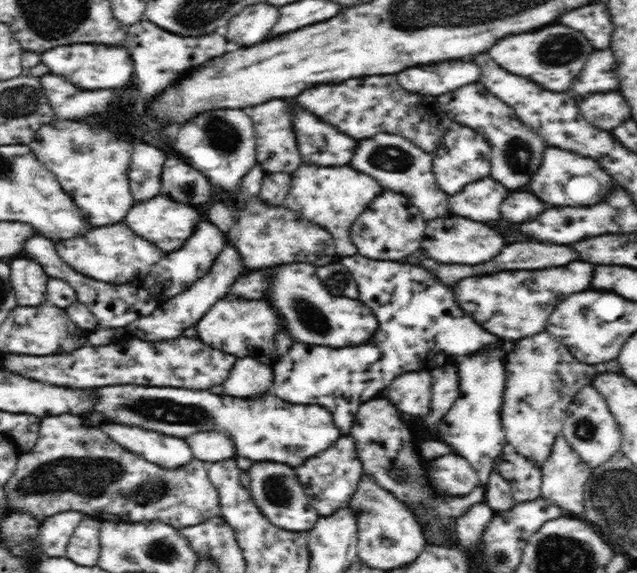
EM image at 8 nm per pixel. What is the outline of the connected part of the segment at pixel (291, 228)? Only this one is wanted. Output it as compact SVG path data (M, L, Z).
M259 195L248 199L240 208L219 201L207 210L204 218L217 226L226 238L226 243L234 245L239 252L244 266L252 270L295 262L307 262L321 267L341 259L334 238L326 229L285 205L273 206L263 202Z

